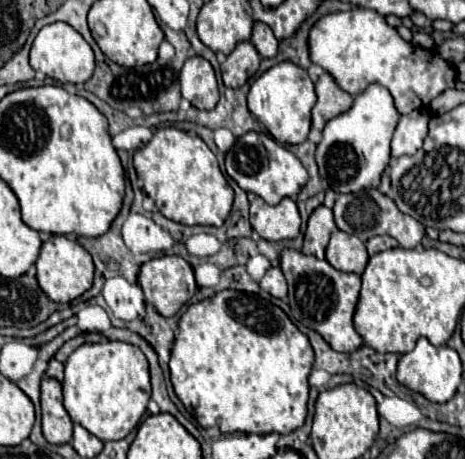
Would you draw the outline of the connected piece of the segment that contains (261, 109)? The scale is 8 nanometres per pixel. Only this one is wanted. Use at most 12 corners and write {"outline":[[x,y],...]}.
{"outline":[[282,61],[248,93],[278,143],[302,143],[316,101],[306,69]]}

